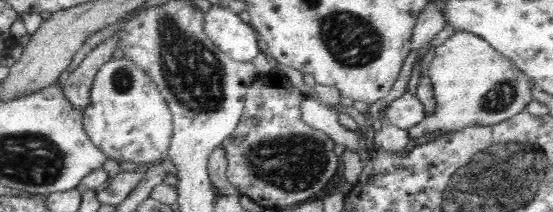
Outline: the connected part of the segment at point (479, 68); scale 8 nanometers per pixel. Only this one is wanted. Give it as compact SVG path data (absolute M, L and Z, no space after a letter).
M457 30L441 47L435 48L427 76L434 89L437 109L432 116L426 115L421 123L407 130L411 140L438 130L446 133L501 123L515 117L534 100L533 78L525 75L512 59L501 55L487 41L465 30Z

